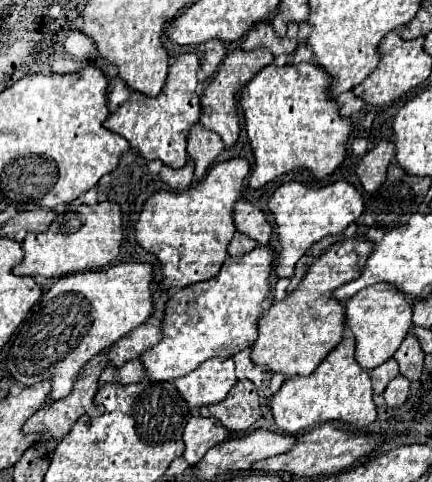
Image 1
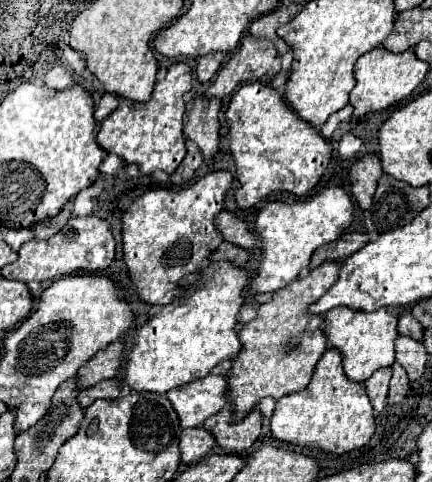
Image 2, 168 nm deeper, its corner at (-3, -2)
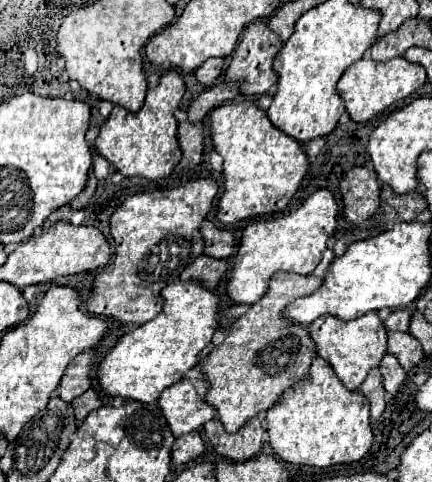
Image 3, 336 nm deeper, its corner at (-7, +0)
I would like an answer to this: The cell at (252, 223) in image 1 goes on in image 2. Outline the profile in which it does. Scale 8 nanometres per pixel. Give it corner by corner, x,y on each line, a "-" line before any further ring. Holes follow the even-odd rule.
220,212
216,216
216,230
224,236
226,242
230,242
238,248
250,250
252,246
256,246
256,234
248,230
246,222
238,220
230,212

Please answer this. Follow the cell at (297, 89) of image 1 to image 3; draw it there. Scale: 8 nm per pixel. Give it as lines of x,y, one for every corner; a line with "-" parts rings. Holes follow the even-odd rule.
234,100
218,106
210,122
214,148
224,158
224,194
218,204
220,222
232,224
256,214
284,210
308,174
310,160
304,152
304,144
276,130
266,110
252,100
242,100
238,104

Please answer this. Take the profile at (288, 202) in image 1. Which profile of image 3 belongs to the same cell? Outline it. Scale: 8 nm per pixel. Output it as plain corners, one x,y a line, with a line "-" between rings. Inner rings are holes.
322,188
316,190
298,210
284,214
280,218
268,218
252,222
244,228
238,254
232,262
228,294
236,304
254,304
266,290
272,274
276,272
294,272
294,274
312,274
318,266
322,252
328,248
328,240
336,234
340,206
336,196

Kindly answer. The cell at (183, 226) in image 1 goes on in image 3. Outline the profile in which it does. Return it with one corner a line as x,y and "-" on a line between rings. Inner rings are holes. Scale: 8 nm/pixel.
198,178
180,188
140,192
126,198
110,218
116,258
94,278
94,292
86,310
112,316
124,324
144,324
158,316
164,306
164,298
160,298
164,286
180,278
180,272
204,252
200,224
212,210
216,194
214,178

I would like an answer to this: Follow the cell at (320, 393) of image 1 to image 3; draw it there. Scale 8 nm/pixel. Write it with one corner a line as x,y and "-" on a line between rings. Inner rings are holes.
314,358
310,368
310,378
298,382
284,394
284,398
268,410
266,428
270,446
274,452
292,464
310,466
332,466
360,460
372,446
370,428
370,406
364,394
358,390
348,390
332,372
328,362

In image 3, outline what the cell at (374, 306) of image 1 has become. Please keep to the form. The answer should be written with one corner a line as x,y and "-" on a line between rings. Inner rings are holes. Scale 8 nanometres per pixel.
368,312
362,318
356,320
340,320
340,318
332,318
332,316
324,316
324,318
316,318
316,322
310,324
308,328
312,340
316,342
316,350
318,356
322,356
336,372
336,376
342,380
342,384
348,390
358,390
360,382
364,382
366,374
378,366
380,358
384,358
384,354
388,352
388,340
386,340
386,326
384,320
380,320
378,312

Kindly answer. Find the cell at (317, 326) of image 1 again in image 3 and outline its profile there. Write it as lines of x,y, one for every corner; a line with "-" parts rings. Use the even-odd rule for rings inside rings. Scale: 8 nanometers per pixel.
276,274
264,298
252,304
252,308
230,326
230,334
222,346
210,352
202,366
210,382
208,402
218,410
218,418
228,432
238,432
250,418
278,404
284,392
296,382
308,378
310,364
316,358
316,344
308,328
288,320
284,310
296,298
312,294
320,282
324,280
312,274

